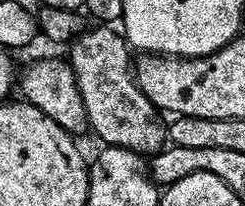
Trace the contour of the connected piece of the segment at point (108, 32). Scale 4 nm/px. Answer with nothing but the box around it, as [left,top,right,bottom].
[67,25,167,153]

